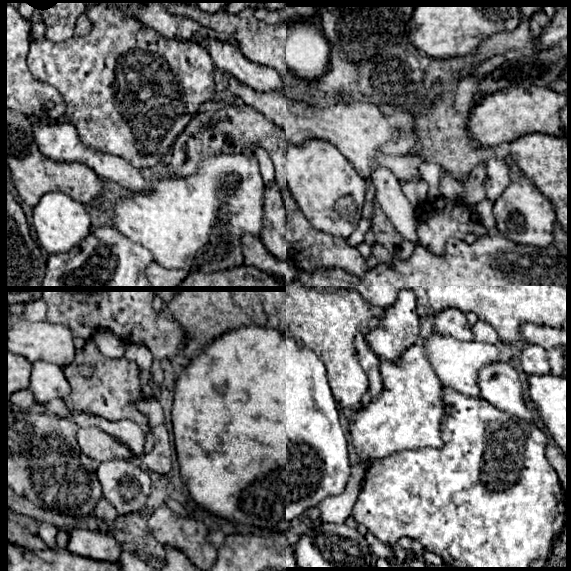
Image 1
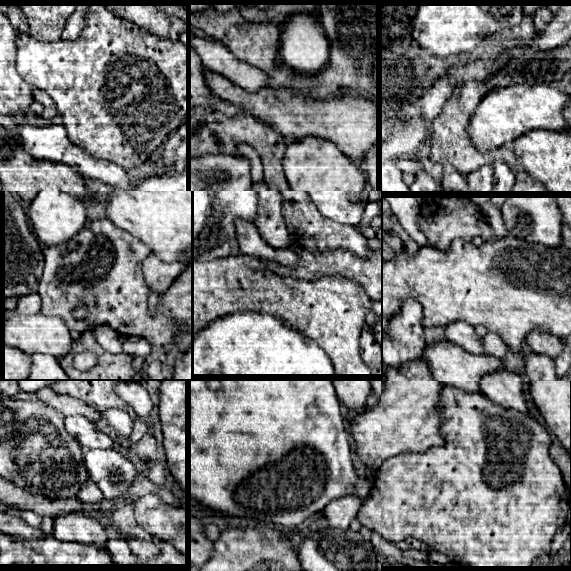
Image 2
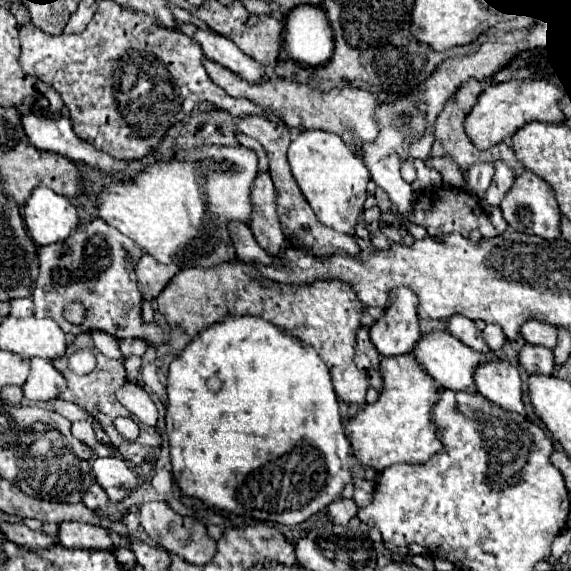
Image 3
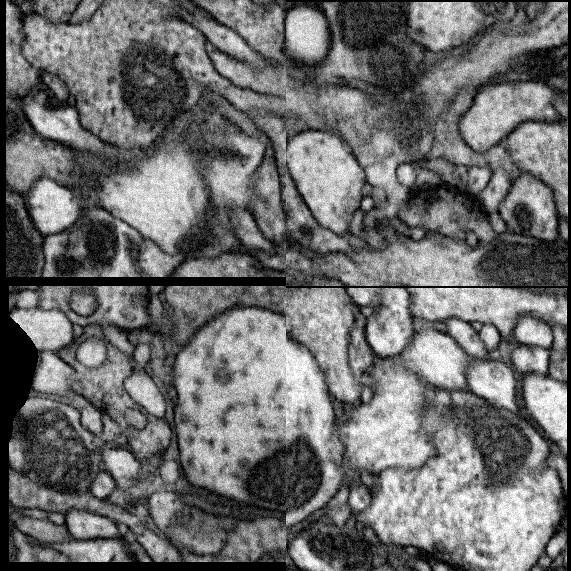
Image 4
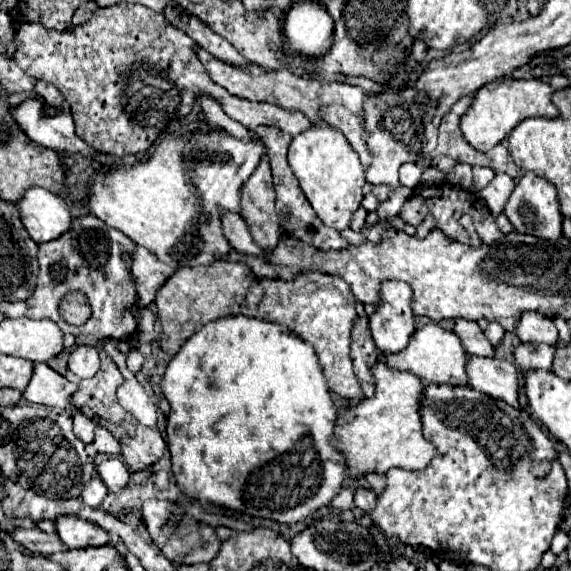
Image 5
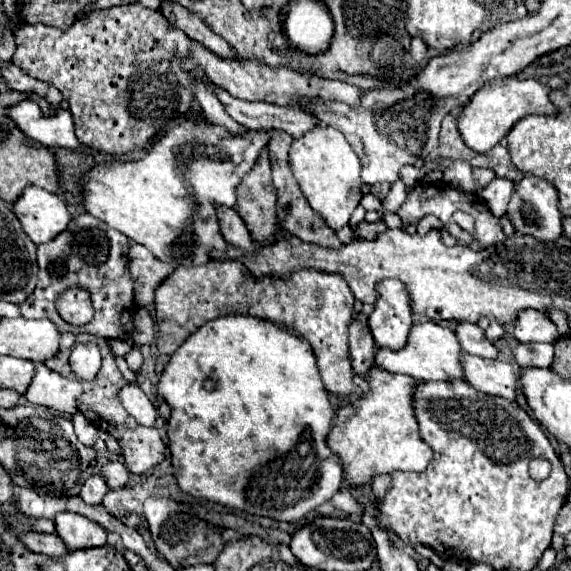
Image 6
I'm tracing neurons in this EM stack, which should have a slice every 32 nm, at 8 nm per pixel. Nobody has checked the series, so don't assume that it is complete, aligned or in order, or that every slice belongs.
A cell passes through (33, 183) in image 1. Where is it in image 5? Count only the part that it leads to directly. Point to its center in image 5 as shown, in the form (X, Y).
(15, 163)

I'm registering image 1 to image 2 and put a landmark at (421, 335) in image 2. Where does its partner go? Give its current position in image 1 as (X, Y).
(414, 323)

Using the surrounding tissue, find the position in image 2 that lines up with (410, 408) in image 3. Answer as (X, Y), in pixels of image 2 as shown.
(409, 402)

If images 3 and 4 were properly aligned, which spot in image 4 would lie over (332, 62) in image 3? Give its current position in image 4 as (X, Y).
(329, 63)

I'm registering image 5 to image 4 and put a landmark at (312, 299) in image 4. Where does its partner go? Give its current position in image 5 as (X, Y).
(316, 297)

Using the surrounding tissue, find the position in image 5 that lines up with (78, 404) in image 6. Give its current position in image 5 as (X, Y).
(78, 404)

